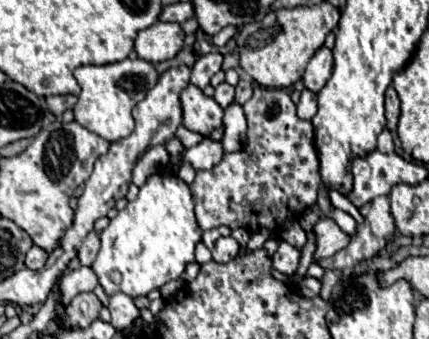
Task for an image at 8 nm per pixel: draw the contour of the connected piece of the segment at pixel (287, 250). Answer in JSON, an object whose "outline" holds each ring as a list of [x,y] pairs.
{"outline":[[[280,242],[276,254],[272,256],[272,266],[274,266],[278,272],[290,276],[290,274],[296,272],[298,262],[300,262],[300,250],[294,248],[294,246],[288,244],[288,242]]]}

